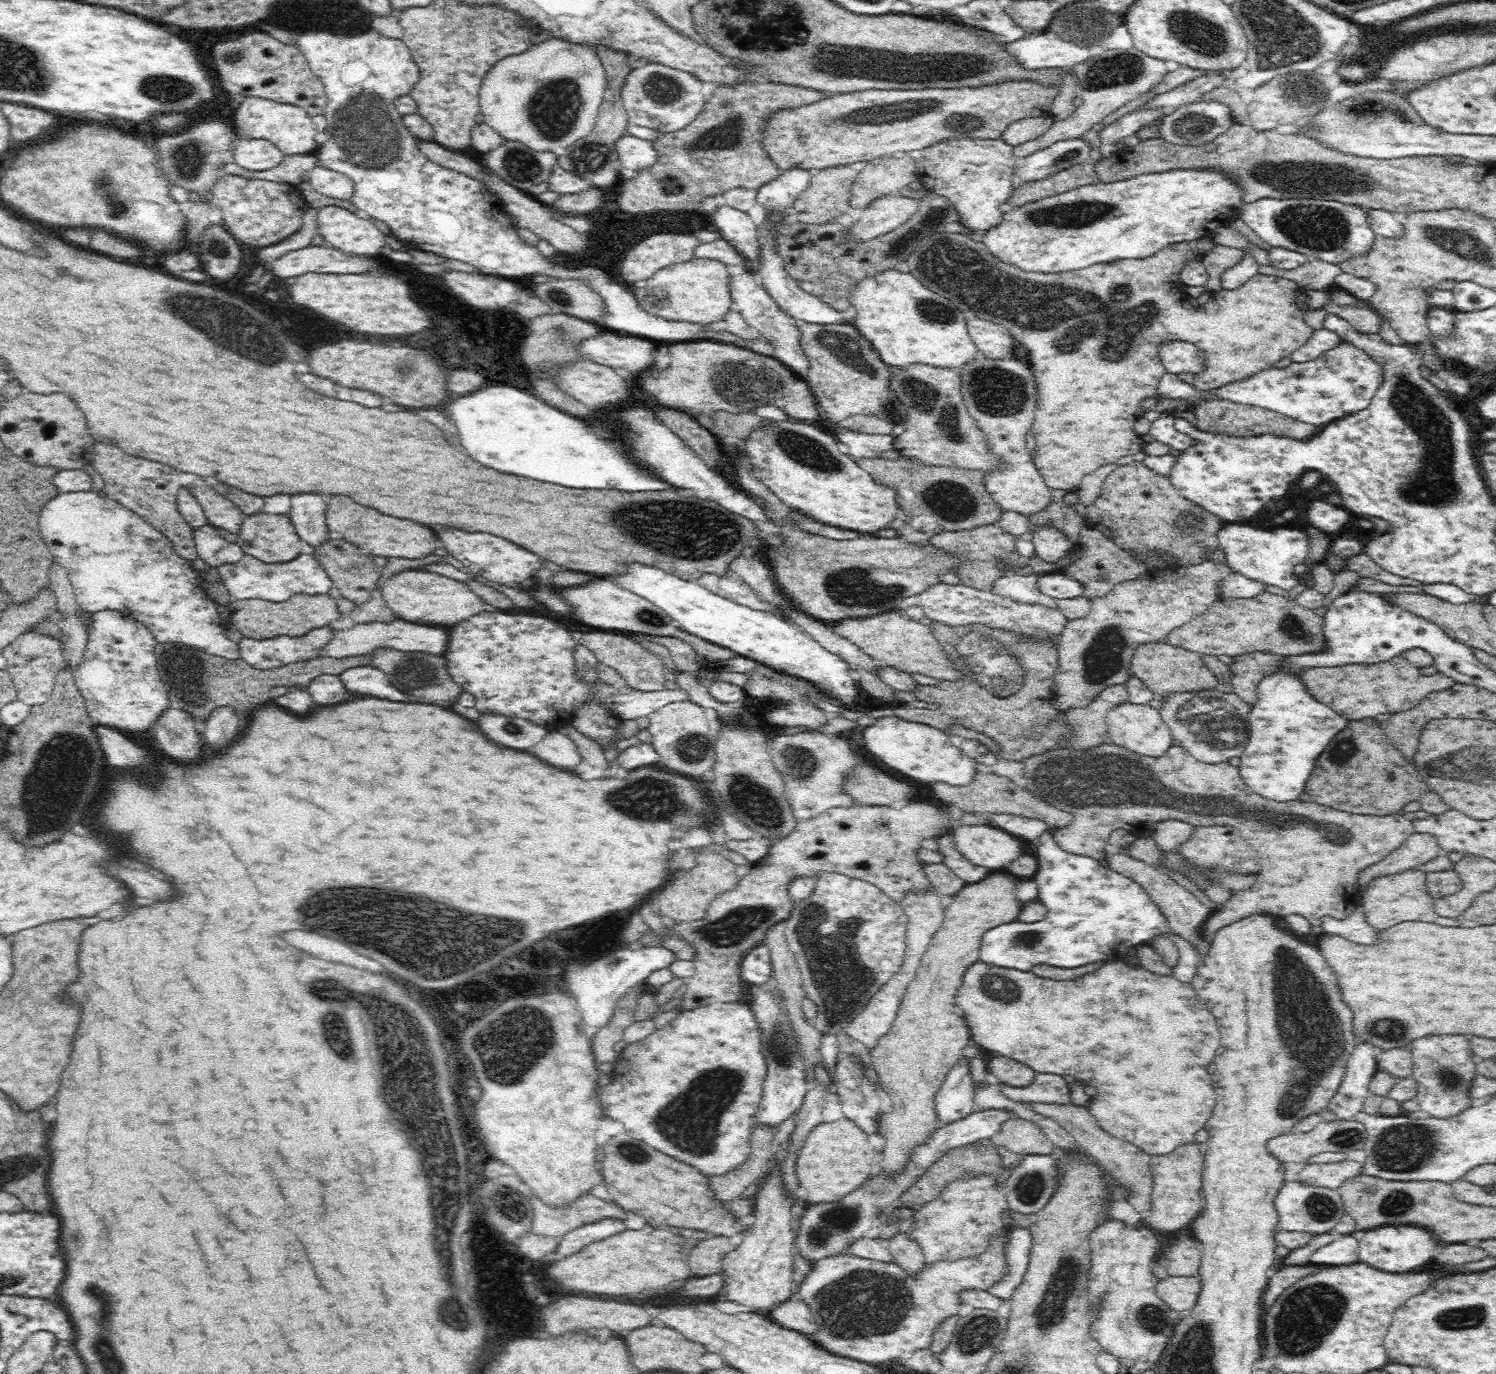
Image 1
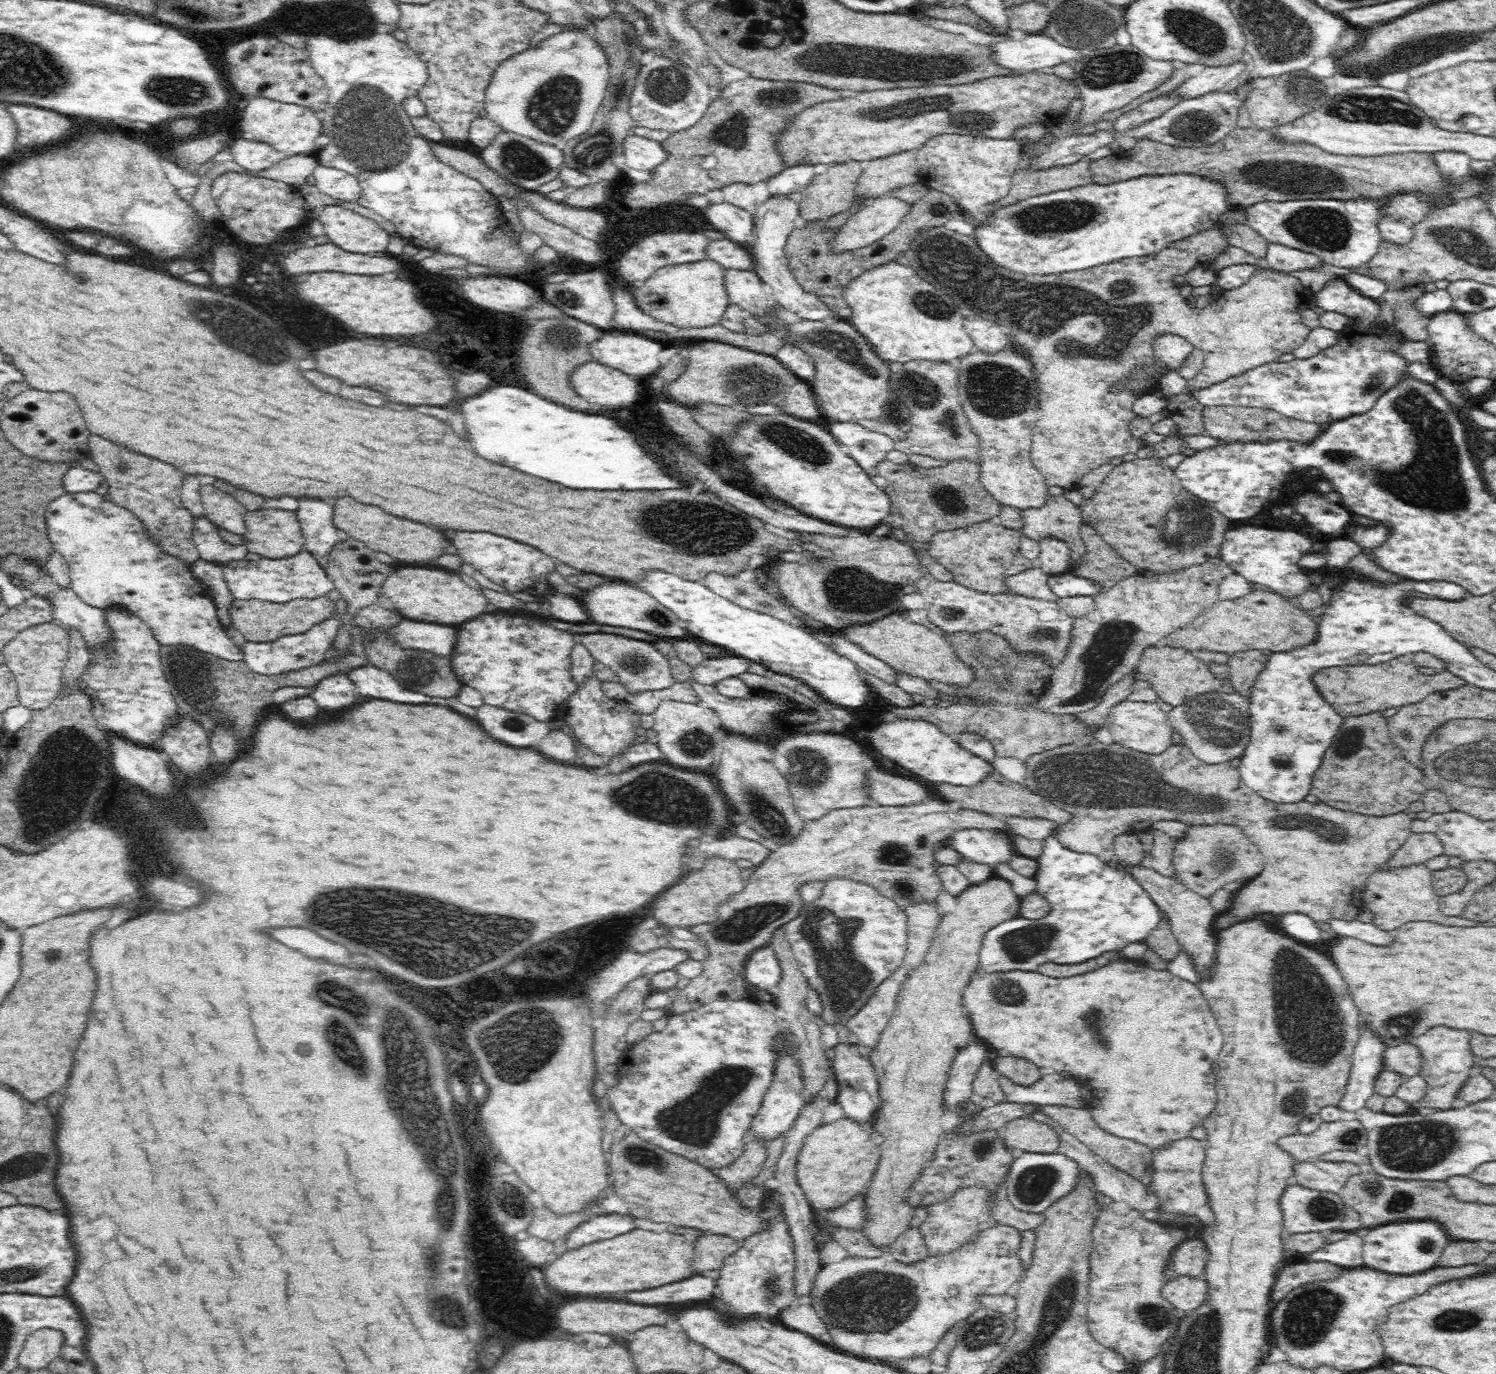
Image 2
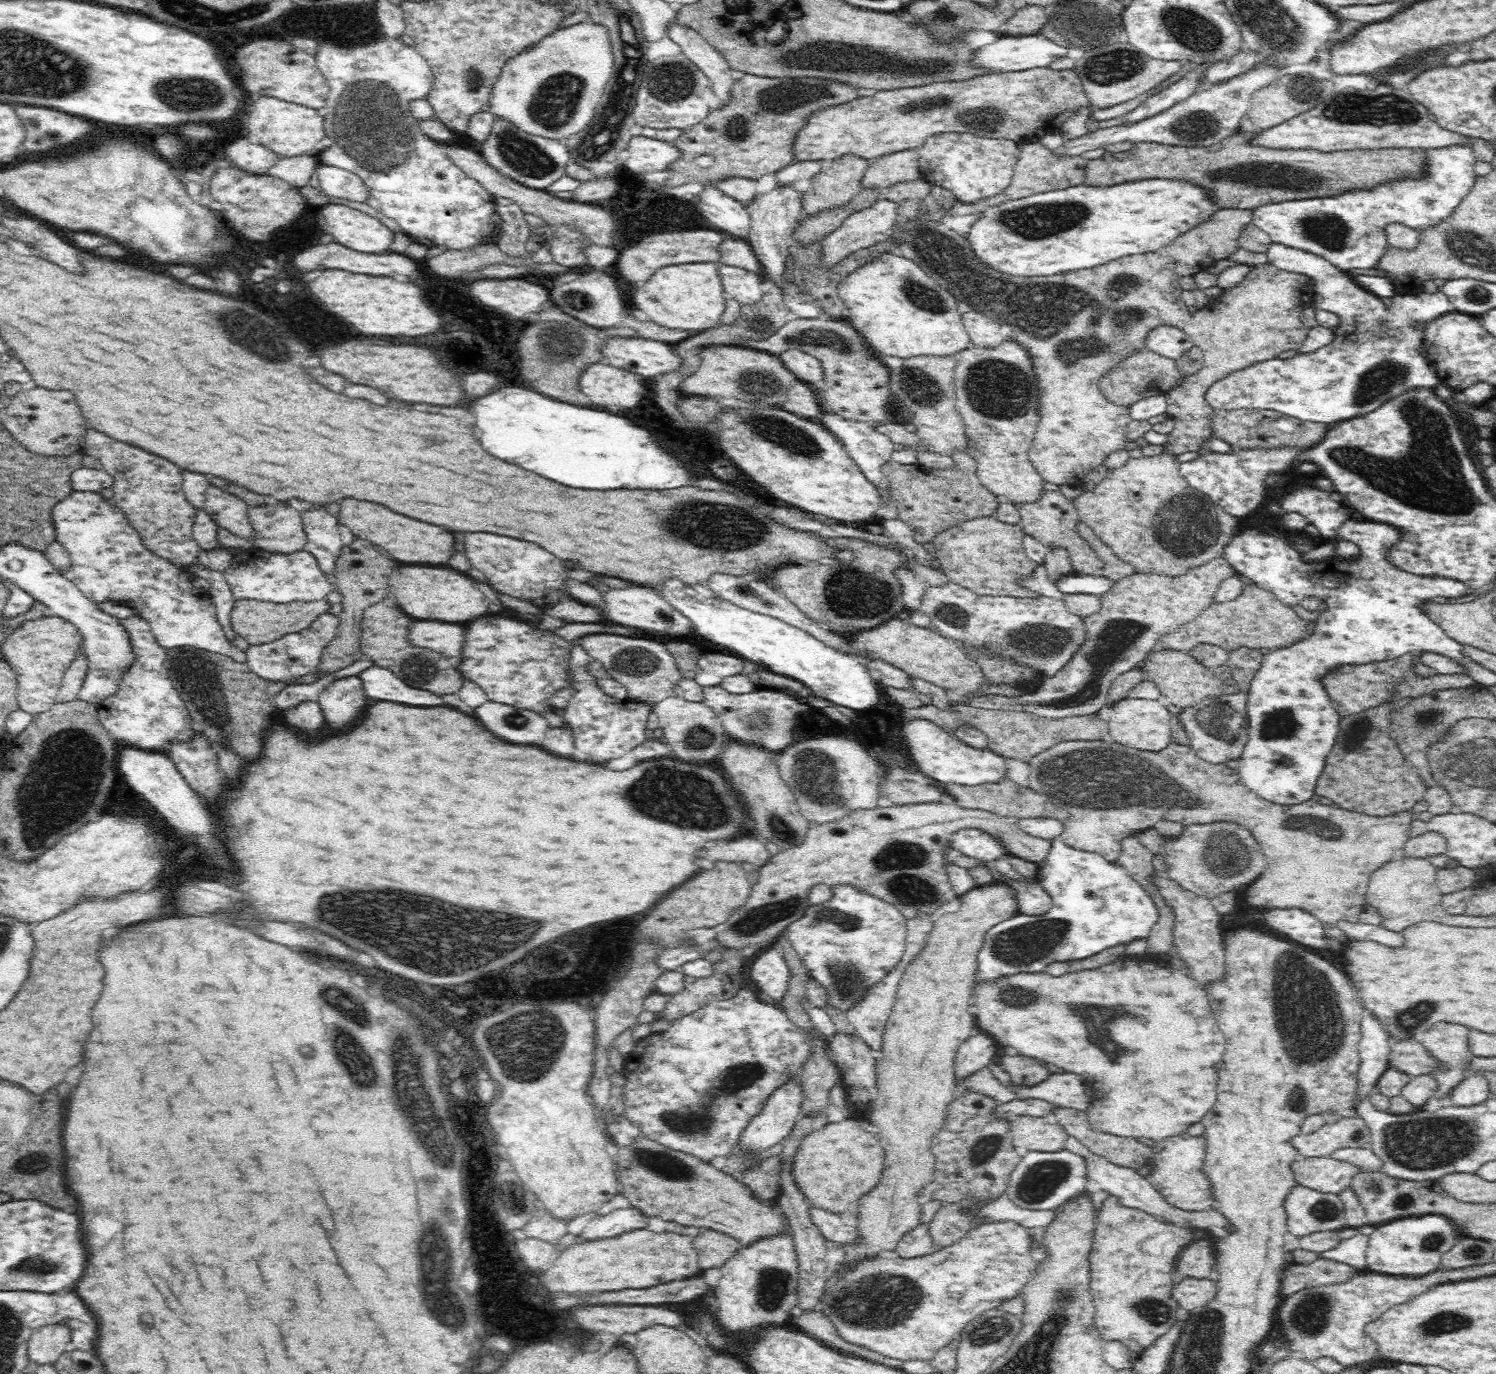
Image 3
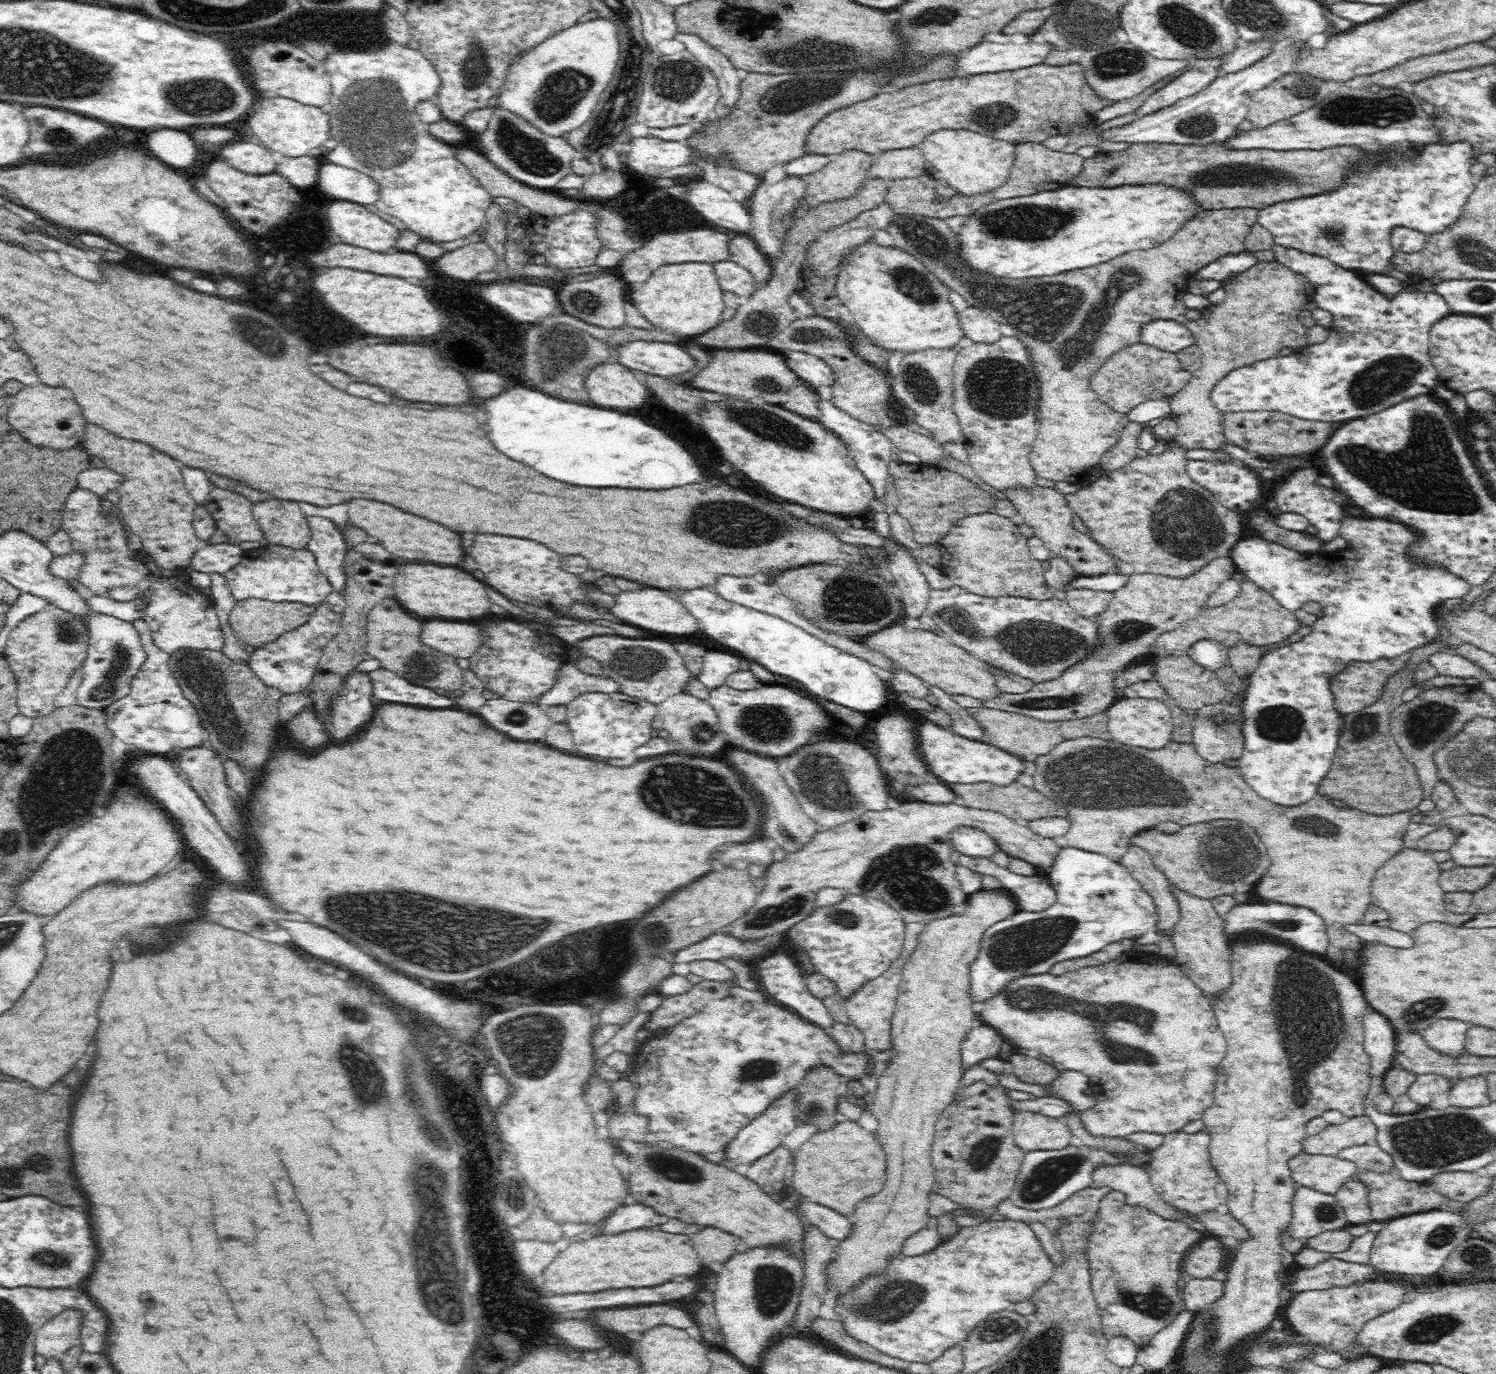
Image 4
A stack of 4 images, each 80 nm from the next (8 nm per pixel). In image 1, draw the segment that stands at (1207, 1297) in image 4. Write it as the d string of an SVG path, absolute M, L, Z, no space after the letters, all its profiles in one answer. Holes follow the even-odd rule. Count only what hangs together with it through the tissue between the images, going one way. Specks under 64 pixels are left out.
M1168 1276L1159 1279L1155 1293L1168 1305L1168 1308L1185 1313L1194 1306L1199 1293L1199 1282L1198 1276Z

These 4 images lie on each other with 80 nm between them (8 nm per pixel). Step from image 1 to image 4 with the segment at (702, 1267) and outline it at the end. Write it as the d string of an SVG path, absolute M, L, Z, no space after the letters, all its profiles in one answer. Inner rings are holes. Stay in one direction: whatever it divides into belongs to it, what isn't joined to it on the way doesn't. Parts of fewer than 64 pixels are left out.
M704 1227L692 1235L693 1248L701 1258L701 1265L708 1266L710 1262L724 1264L731 1256L736 1255L744 1246L744 1241L718 1230L717 1227Z

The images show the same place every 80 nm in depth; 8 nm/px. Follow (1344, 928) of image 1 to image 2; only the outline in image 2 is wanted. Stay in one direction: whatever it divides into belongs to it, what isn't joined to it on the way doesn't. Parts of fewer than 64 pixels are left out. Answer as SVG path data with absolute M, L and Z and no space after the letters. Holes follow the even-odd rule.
M1330 918L1328 920L1328 930L1336 932L1340 937L1356 938L1374 946L1386 946L1392 942L1388 932L1378 930L1374 923L1362 922L1358 919L1342 920Z

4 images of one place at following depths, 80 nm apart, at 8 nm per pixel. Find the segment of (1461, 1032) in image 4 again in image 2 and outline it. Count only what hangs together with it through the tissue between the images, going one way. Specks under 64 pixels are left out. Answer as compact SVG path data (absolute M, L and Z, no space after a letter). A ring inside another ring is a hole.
M1434 1028L1428 1034L1422 1034L1409 1040L1419 1052L1421 1064L1418 1074L1425 1079L1426 1094L1422 1100L1410 1103L1410 1107L1430 1108L1435 1112L1447 1112L1460 1106L1459 1094L1465 1082L1475 1073L1475 1059L1470 1046L1470 1034L1446 1028Z

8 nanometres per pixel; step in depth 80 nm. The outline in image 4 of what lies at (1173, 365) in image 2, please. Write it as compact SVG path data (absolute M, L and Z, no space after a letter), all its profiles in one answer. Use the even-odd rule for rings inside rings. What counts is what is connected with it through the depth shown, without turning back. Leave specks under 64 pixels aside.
M1156 319L1150 322L1141 329L1140 337L1142 343L1172 354L1195 344L1192 333L1172 319Z

